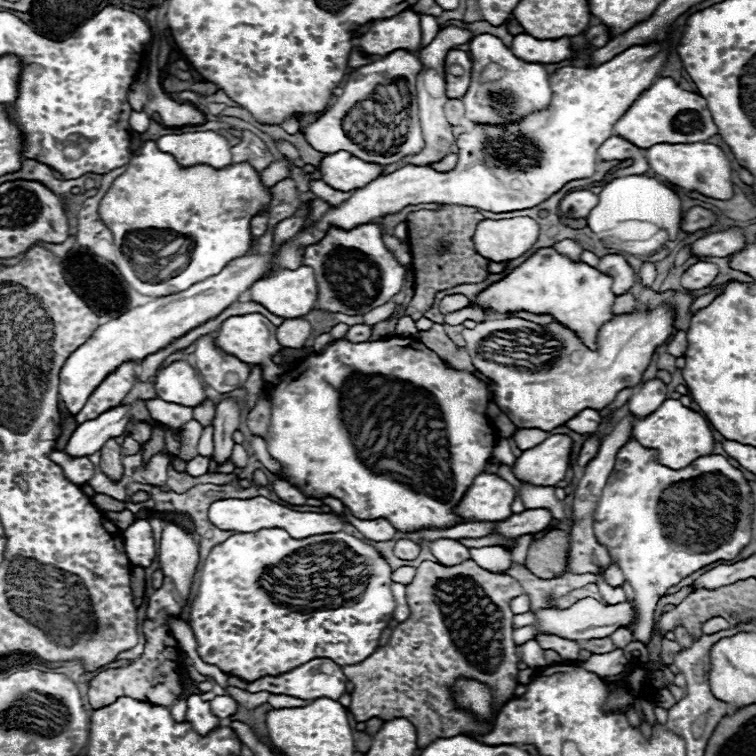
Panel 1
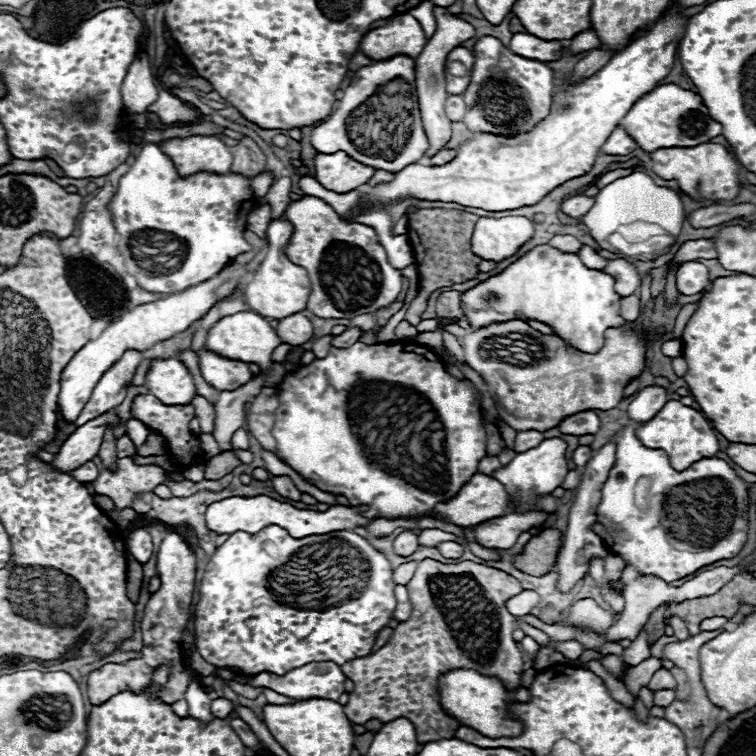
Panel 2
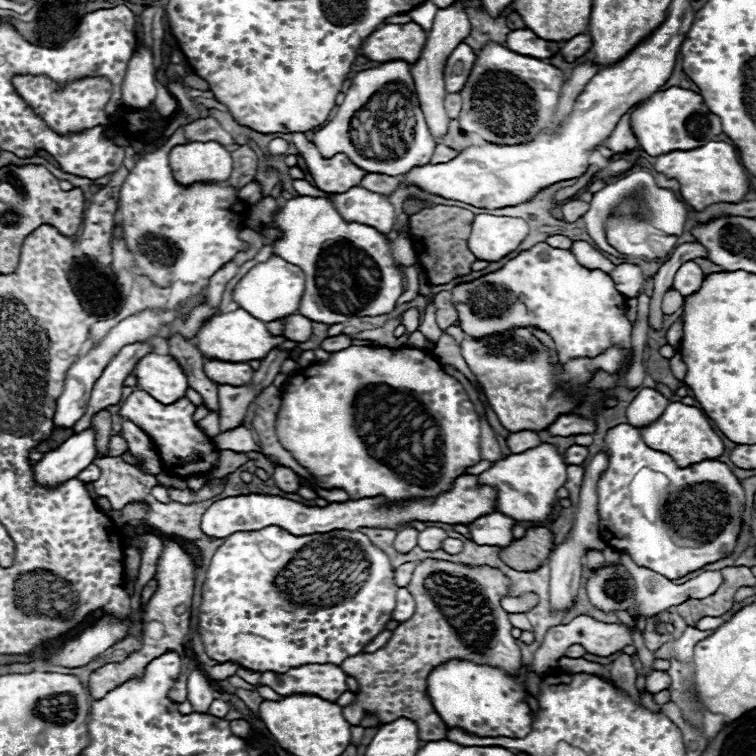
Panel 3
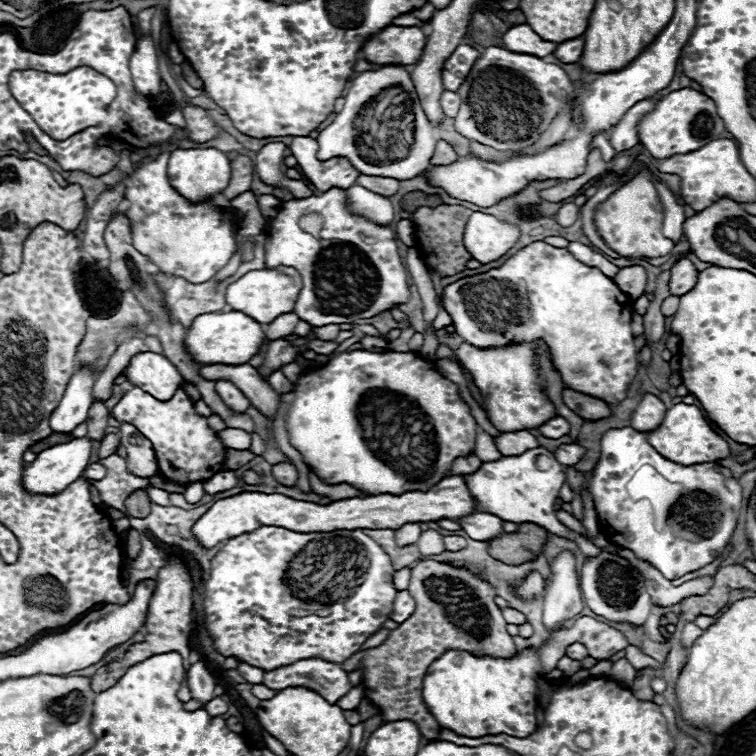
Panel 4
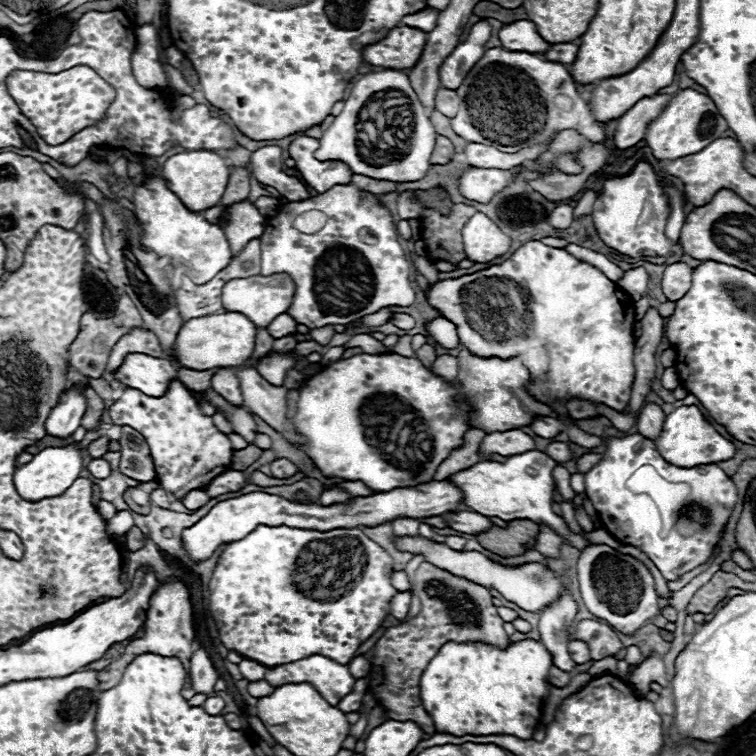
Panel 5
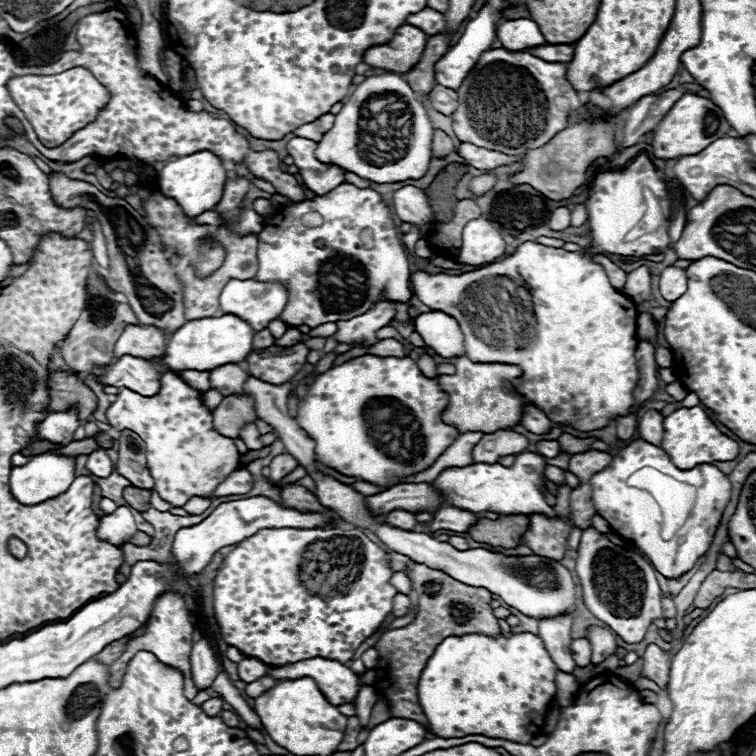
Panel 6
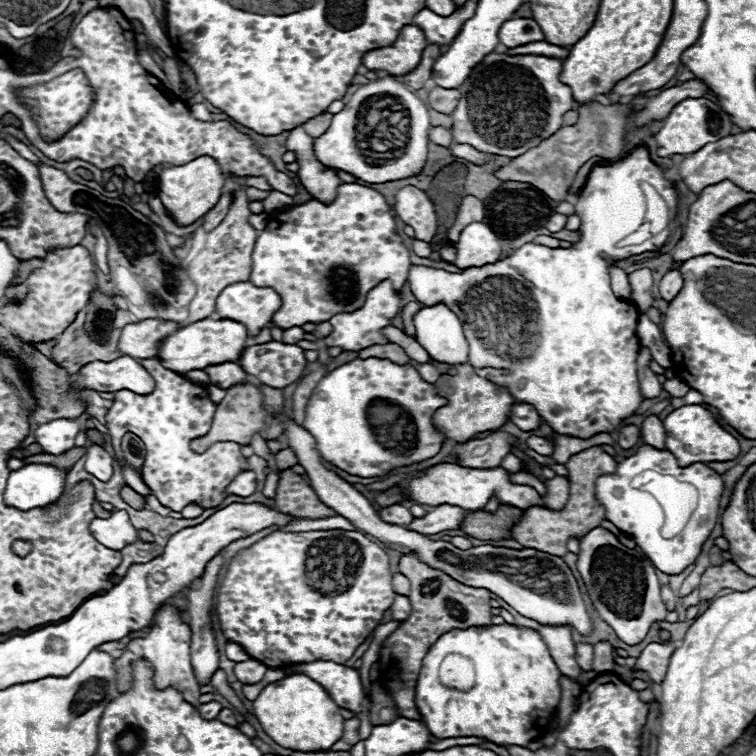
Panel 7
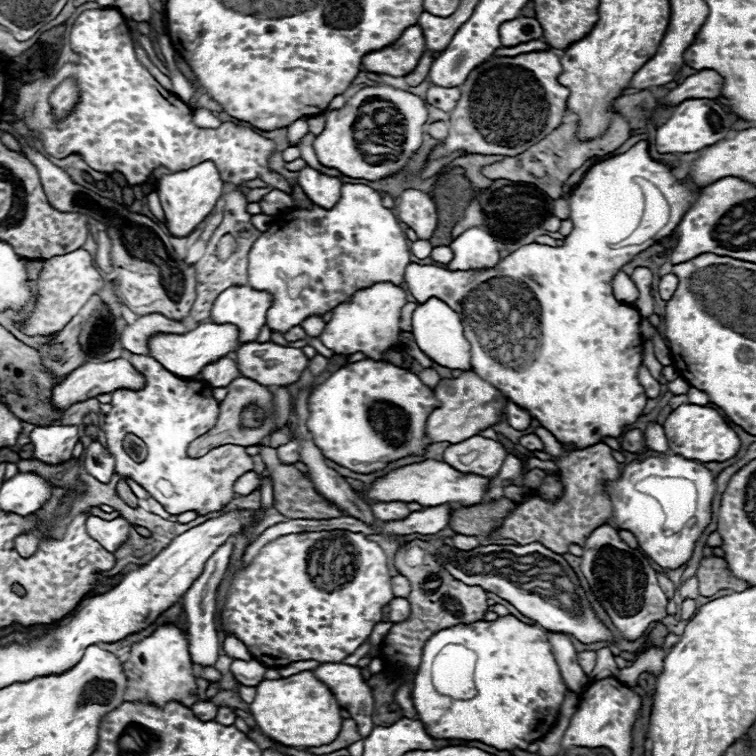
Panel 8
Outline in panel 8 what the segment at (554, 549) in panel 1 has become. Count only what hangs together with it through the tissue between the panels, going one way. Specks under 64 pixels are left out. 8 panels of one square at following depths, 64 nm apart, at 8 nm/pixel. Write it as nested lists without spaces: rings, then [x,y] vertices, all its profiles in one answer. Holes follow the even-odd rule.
[[[500,498],[492,502],[480,502],[474,506],[452,506],[450,528],[456,534],[486,536],[492,528],[500,526],[504,514],[512,510],[514,502],[510,498]]]

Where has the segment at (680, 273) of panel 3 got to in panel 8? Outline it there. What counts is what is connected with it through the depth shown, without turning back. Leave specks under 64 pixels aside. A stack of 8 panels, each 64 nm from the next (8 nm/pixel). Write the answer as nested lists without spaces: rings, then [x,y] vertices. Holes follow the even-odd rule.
[[[666,274],[660,278],[658,282],[658,294],[662,300],[670,300],[672,294],[676,292],[676,286],[678,286],[678,278],[674,274]]]

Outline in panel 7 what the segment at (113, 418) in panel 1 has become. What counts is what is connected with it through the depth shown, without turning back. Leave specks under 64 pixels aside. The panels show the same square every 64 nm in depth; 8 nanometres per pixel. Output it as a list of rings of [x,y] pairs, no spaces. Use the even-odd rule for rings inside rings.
[[[24,466],[20,470],[10,472],[4,490],[4,504],[22,512],[42,508],[62,494],[64,480],[64,472],[52,466]]]

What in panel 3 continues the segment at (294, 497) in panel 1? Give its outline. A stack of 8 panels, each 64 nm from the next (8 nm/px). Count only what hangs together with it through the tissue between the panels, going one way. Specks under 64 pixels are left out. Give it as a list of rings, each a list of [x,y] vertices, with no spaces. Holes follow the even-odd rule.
[[[276,466],[274,474],[272,474],[276,486],[284,492],[296,492],[298,490],[298,476],[292,468],[286,468],[286,466]]]

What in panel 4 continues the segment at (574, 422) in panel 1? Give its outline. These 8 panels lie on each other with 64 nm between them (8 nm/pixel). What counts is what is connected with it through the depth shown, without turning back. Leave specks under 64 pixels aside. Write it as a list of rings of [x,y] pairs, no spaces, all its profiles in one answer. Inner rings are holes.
[[[556,416],[556,418],[550,418],[548,422],[544,422],[542,426],[538,426],[538,432],[546,438],[560,438],[570,432],[570,424],[564,418]]]

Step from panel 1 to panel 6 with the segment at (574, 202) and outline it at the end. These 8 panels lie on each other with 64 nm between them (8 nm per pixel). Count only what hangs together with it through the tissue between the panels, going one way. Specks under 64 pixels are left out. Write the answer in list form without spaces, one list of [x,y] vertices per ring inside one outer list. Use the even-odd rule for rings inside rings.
[[[556,208],[552,214],[550,214],[550,220],[548,220],[548,228],[550,230],[564,230],[570,226],[570,210],[568,208]]]

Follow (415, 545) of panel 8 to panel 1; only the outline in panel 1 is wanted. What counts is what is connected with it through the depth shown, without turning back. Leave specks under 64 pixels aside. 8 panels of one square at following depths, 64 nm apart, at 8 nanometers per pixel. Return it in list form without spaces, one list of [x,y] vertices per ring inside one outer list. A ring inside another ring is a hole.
[[[466,560],[456,566],[442,566],[436,562],[422,562],[416,568],[414,580],[406,586],[406,598],[410,606],[410,616],[402,624],[398,624],[386,646],[378,648],[372,656],[358,664],[342,666],[344,674],[350,682],[354,682],[352,702],[348,712],[356,722],[366,722],[370,718],[390,720],[390,718],[406,718],[418,730],[418,746],[424,748],[436,738],[452,738],[462,732],[486,734],[490,732],[488,724],[476,722],[470,714],[458,710],[452,702],[452,696],[446,686],[452,686],[458,676],[476,678],[492,686],[496,694],[496,708],[506,704],[514,696],[514,688],[518,686],[518,648],[512,640],[512,618],[510,600],[522,594],[522,586],[508,574],[494,574],[480,568],[474,560]]]

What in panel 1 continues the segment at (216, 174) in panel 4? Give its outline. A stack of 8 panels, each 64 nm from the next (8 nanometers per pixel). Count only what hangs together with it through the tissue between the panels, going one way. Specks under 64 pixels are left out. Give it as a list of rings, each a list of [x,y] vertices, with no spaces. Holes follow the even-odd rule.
[[[216,132],[168,134],[158,138],[156,144],[160,146],[160,150],[172,154],[182,168],[208,164],[220,170],[232,162],[228,140]]]

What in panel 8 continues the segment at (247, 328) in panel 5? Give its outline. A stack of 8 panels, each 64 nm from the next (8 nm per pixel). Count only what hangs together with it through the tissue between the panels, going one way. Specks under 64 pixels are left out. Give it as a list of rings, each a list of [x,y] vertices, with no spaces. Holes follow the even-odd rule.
[[[202,322],[198,328],[186,332],[186,334],[154,334],[148,338],[148,350],[150,356],[156,358],[168,372],[176,374],[178,378],[192,380],[200,374],[200,370],[212,362],[212,358],[220,358],[220,354],[234,352],[238,342],[238,328],[232,324],[214,324],[214,322]]]

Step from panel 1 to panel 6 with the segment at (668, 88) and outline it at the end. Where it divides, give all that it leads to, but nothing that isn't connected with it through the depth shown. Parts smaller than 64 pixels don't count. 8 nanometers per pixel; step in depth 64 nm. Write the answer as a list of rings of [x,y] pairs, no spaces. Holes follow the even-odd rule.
[[[686,94],[670,108],[664,120],[654,128],[654,136],[652,136],[654,156],[678,158],[684,154],[698,154],[700,150],[704,150],[704,146],[712,144],[716,138],[724,138],[730,128],[732,128],[730,122],[724,118],[722,110],[712,100],[696,94]]]

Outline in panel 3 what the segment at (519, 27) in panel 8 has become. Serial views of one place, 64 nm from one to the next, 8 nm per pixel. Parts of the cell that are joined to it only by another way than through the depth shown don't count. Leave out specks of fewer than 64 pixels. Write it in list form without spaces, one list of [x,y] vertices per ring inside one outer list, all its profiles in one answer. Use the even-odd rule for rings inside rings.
[[[530,28],[512,30],[506,36],[506,46],[508,50],[516,50],[516,54],[528,54],[532,58],[552,58],[560,50],[558,42],[542,40]]]

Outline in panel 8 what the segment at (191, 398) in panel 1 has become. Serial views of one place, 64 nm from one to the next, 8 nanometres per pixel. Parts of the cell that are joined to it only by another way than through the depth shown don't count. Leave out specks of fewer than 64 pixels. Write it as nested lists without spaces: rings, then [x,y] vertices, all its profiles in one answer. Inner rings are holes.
[[[116,358],[116,360],[110,360],[110,362],[86,362],[86,364],[78,366],[76,370],[72,370],[68,376],[64,376],[64,380],[58,382],[52,388],[50,404],[56,410],[68,410],[76,402],[84,402],[84,400],[94,398],[98,394],[110,394],[116,388],[138,390],[142,386],[144,386],[144,376],[140,372],[136,372],[132,368],[132,364],[128,360],[124,360],[124,358]]]

